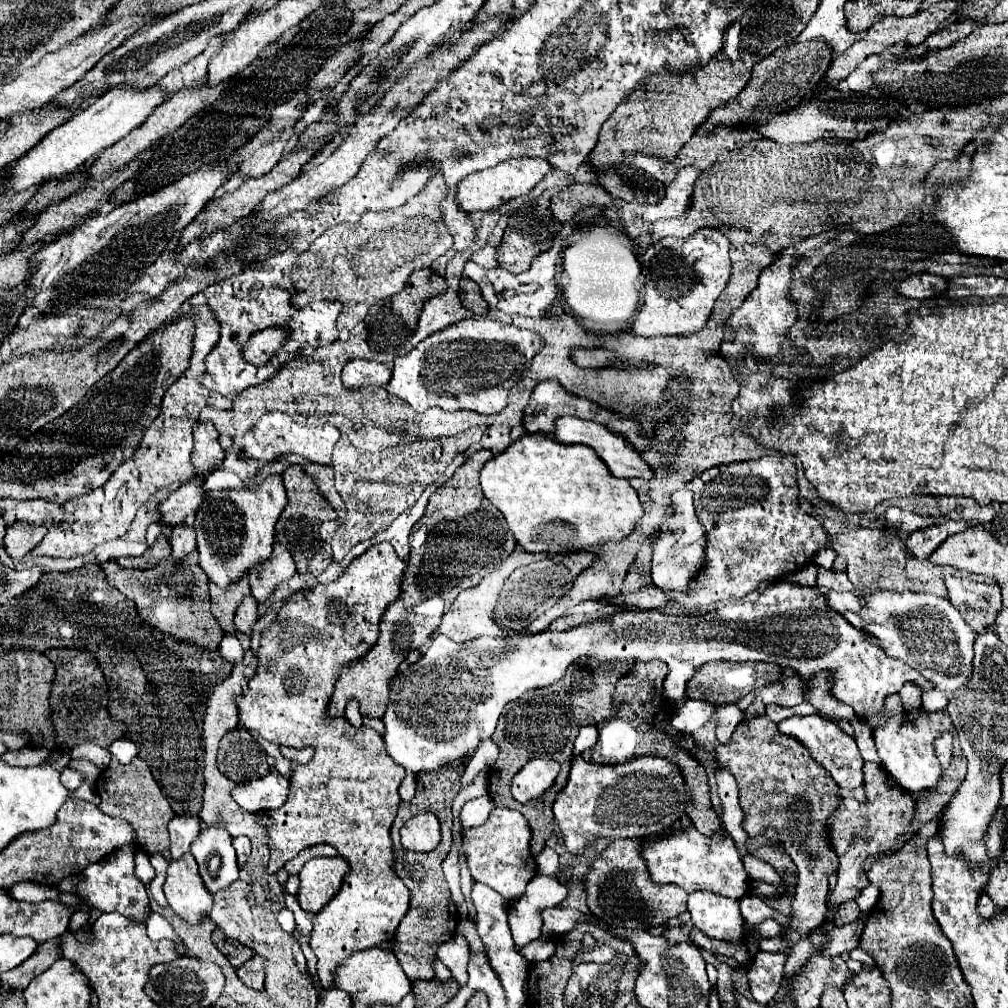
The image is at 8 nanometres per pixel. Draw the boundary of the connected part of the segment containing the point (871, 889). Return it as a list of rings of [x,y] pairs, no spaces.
[[[868,885],[868,887],[860,893],[860,897],[856,899],[856,903],[858,903],[860,911],[862,911],[862,913],[872,911],[872,907],[874,907],[874,903],[876,903],[878,895],[880,895],[880,889],[878,889],[876,885]]]

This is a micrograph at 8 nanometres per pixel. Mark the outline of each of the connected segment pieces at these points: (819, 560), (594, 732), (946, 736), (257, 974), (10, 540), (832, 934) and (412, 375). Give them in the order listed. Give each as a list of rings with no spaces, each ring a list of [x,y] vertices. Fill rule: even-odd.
[[[824,547],[822,551],[818,549],[816,553],[814,553],[814,565],[818,565],[818,567],[826,567],[826,569],[832,569],[832,565],[834,565],[834,555],[836,555],[836,551],[834,549],[830,549],[830,547]]]
[[[588,725],[588,727],[580,727],[580,733],[576,737],[576,745],[574,745],[574,753],[580,755],[584,749],[594,747],[598,741],[598,729],[596,725]]]
[[[951,731],[942,733],[934,743],[935,754],[938,761],[942,761],[942,769],[946,769],[950,765],[953,750],[953,734]]]
[[[258,955],[252,957],[250,961],[246,961],[238,971],[238,977],[244,985],[252,987],[254,991],[262,991],[264,989],[264,959],[260,959]]]
[[[16,521],[6,529],[6,537],[4,537],[6,553],[14,559],[22,559],[44,539],[44,535],[46,535],[46,527]]]
[[[856,919],[842,927],[834,923],[828,927],[828,955],[842,955],[844,951],[852,951],[858,947],[860,935],[864,929],[864,921]]]
[[[462,319],[428,335],[404,357],[396,357],[394,371],[380,361],[348,361],[342,371],[342,383],[352,389],[362,385],[386,385],[390,381],[386,391],[404,399],[418,413],[424,413],[428,407],[440,407],[444,411],[468,409],[492,415],[506,407],[508,391],[526,375],[540,349],[542,337],[538,333],[492,319]]]

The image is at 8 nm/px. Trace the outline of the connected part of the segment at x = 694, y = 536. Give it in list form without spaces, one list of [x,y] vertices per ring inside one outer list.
[[[678,489],[672,495],[670,509],[672,517],[664,521],[660,531],[656,533],[656,539],[652,543],[652,583],[662,591],[688,591],[690,581],[700,573],[704,567],[704,551],[706,551],[706,531],[700,525],[694,505],[692,505],[694,493],[690,489]]]

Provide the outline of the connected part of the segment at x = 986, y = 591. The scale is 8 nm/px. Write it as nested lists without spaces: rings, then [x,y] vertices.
[[[946,575],[944,583],[950,603],[964,615],[964,621],[974,631],[982,631],[984,627],[994,629],[994,619],[1000,611],[1000,587],[996,583],[974,583],[952,575]]]

